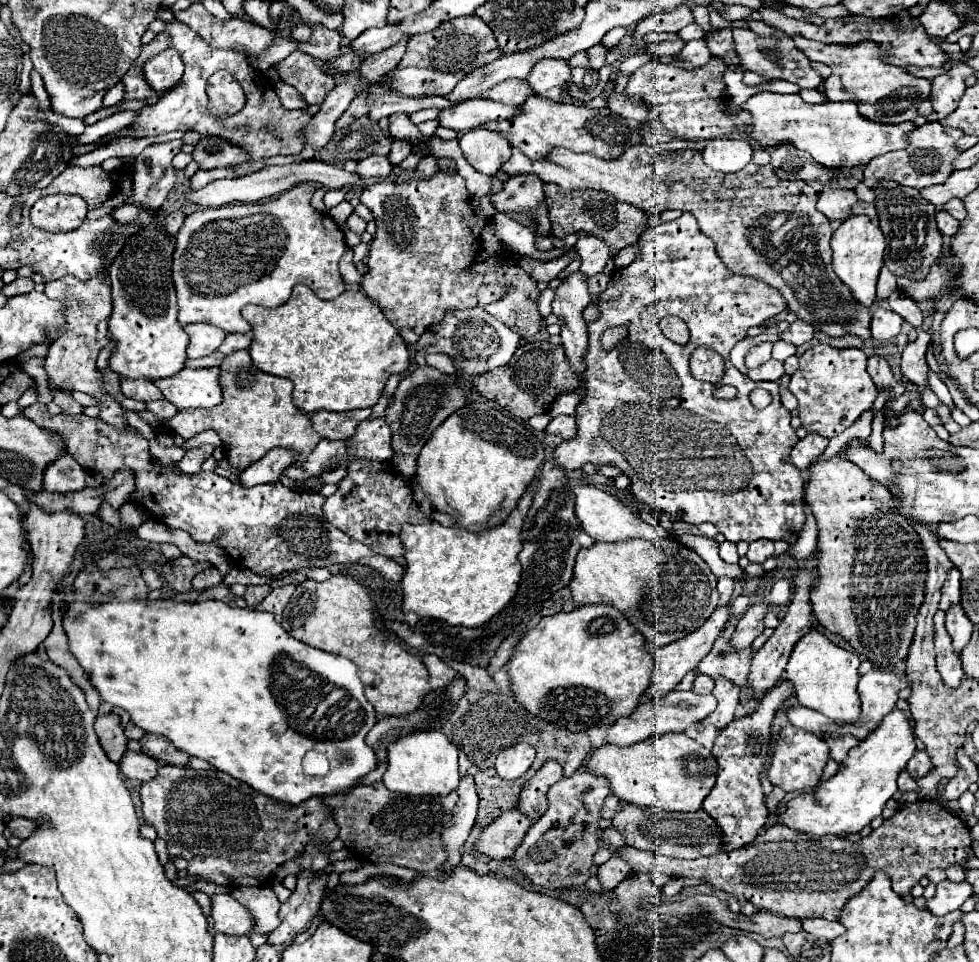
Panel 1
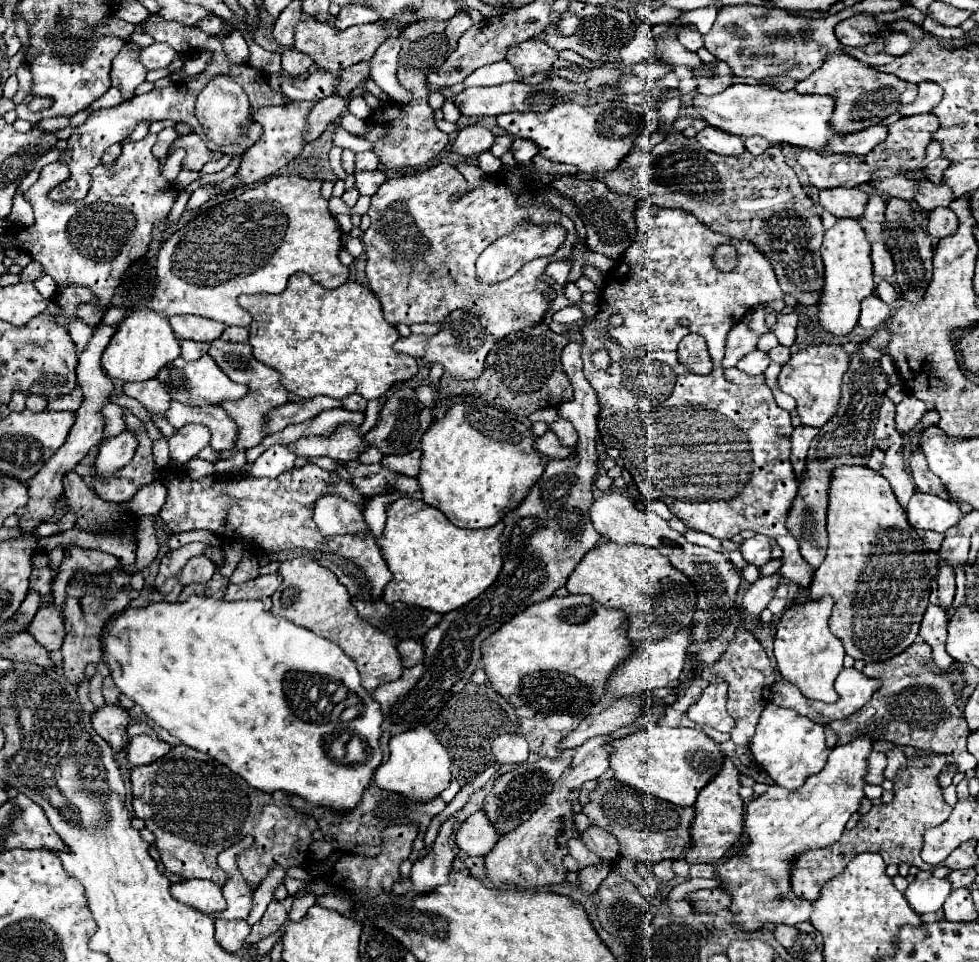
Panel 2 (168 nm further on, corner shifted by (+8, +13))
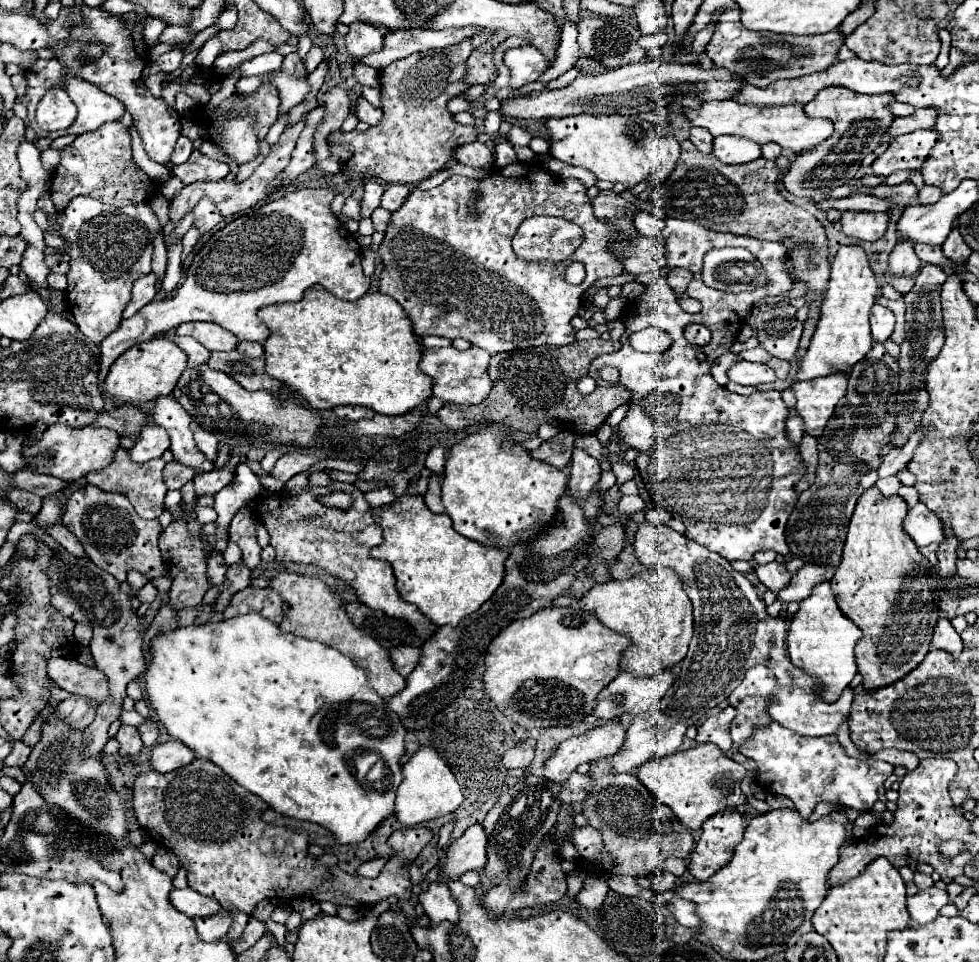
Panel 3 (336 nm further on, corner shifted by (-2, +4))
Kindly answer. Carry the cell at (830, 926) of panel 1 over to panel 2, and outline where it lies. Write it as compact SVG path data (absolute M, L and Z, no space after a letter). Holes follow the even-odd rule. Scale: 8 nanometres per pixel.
M881 727L873 729L873 735L859 735L857 739L845 743L845 745L837 745L831 749L831 755L827 759L827 765L823 767L823 771L819 771L817 775L809 777L799 789L789 791L785 787L779 785L771 785L763 795L759 795L757 799L753 799L747 805L747 817L745 817L745 833L747 839L751 841L745 855L733 855L733 859L721 863L715 871L717 871L717 881L721 883L723 889L727 889L733 897L731 903L731 911L735 913L733 923L737 923L743 931L757 931L763 929L769 923L785 923L785 925L797 925L803 921L809 921L813 905L809 901L803 901L799 897L793 895L793 891L789 889L789 869L791 869L791 861L793 857L797 857L799 853L807 851L807 849L817 849L817 847L827 847L835 841L839 841L849 817L853 813L857 813L861 801L865 799L865 787L869 785L865 775L869 771L869 753L873 751L873 743L877 741L877 737L881 737Z

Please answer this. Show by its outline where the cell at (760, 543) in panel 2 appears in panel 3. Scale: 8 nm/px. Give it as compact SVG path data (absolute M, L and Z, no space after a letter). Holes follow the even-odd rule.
M771 562L771 564L765 564L765 566L757 566L755 568L755 574L759 578L759 582L763 586L767 586L771 592L779 592L783 590L783 586L787 586L787 582L791 580L791 574L787 572L787 568L779 562Z

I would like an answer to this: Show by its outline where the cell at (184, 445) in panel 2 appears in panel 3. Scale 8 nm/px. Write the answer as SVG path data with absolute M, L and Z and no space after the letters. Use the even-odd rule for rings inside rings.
M191 422L191 430L193 430L193 438L199 446L199 450L209 458L209 460L215 460L217 456L217 436L203 430L197 422Z

